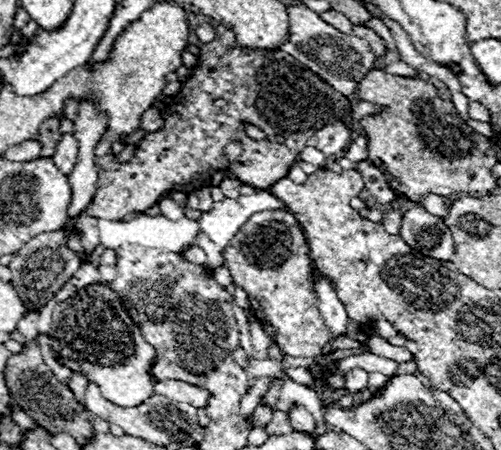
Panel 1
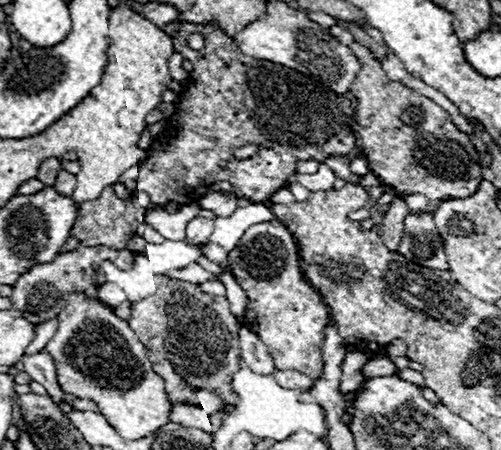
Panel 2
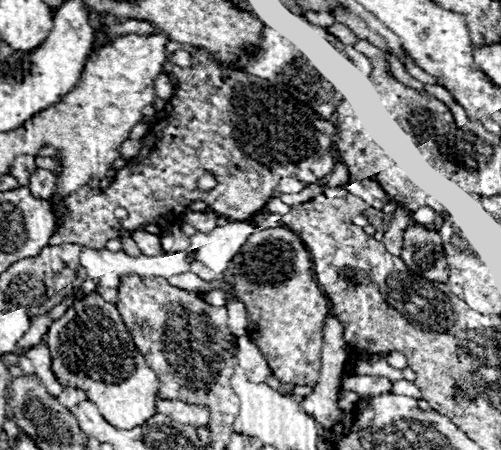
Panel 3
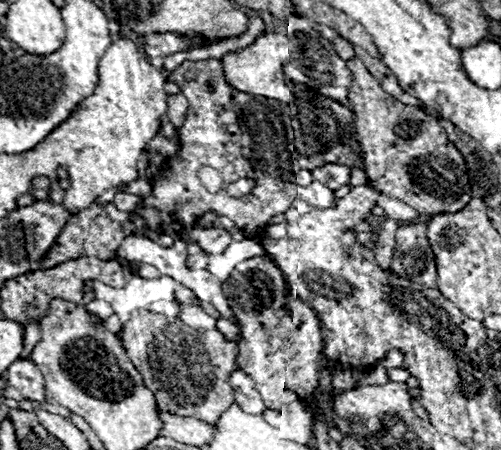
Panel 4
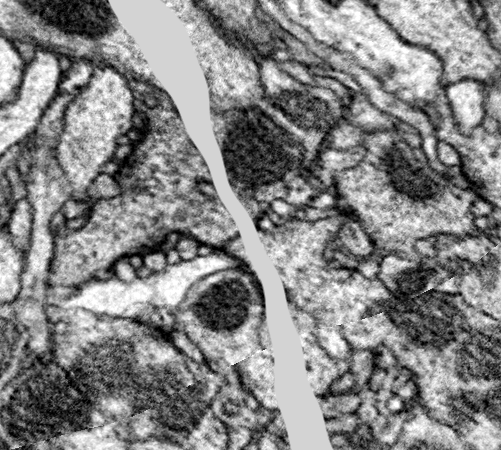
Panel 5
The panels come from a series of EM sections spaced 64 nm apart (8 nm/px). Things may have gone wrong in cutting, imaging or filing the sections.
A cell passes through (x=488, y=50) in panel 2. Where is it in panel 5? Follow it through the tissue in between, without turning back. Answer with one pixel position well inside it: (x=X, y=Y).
(x=467, y=100)

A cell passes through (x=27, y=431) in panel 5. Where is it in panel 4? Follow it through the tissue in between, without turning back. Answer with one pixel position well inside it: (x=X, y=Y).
(x=86, y=370)

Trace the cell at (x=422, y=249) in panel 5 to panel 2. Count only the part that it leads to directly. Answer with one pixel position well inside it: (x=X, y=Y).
(x=418, y=203)

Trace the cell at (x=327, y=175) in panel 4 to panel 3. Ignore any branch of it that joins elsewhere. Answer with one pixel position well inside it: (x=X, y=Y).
(x=368, y=189)

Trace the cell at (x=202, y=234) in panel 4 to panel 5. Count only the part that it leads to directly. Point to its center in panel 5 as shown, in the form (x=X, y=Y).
(x=189, y=248)

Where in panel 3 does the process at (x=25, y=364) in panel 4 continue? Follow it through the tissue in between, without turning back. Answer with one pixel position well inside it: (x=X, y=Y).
(x=42, y=359)

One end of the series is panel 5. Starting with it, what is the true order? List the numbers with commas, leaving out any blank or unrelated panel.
5, 1, 3, 2, 4

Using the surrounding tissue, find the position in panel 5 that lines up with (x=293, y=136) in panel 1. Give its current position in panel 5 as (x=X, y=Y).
(x=263, y=188)

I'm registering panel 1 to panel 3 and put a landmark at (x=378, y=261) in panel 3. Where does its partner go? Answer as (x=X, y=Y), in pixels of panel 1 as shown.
(x=379, y=243)

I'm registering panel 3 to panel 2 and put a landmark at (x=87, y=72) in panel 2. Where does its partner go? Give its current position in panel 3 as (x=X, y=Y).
(x=69, y=69)

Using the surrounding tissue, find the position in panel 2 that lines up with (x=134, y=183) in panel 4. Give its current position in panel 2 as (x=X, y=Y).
(x=142, y=150)

